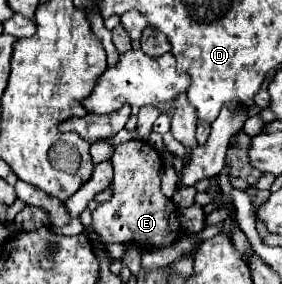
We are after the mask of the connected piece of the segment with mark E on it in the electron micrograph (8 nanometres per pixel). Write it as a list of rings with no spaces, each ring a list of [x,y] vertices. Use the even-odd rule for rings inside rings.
[[[127,140],[113,148],[113,156],[109,158],[113,166],[113,182],[111,182],[111,198],[107,202],[97,204],[93,212],[93,230],[101,236],[101,242],[121,242],[121,244],[145,244],[145,246],[165,246],[175,242],[181,236],[179,230],[179,218],[175,206],[171,206],[171,200],[163,196],[159,186],[159,176],[163,168],[163,160],[157,150],[153,150],[143,140]]]

